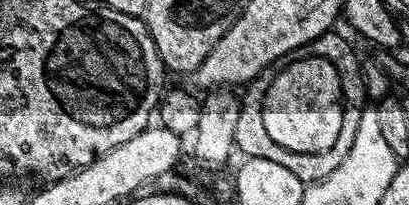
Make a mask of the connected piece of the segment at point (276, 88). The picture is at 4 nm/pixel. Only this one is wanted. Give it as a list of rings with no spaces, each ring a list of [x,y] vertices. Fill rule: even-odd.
[[[304,57],[270,79],[262,98],[261,119],[266,139],[278,149],[318,154],[335,144],[342,127],[344,103],[334,65],[325,58]]]

